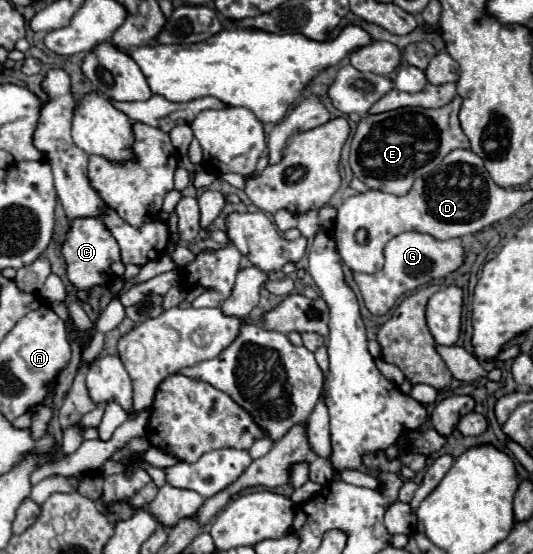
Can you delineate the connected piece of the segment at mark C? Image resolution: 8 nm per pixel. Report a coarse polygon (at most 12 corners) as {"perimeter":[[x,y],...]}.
{"perimeter":[[78,217],[62,243],[76,299],[112,283],[120,247],[100,217]]}

